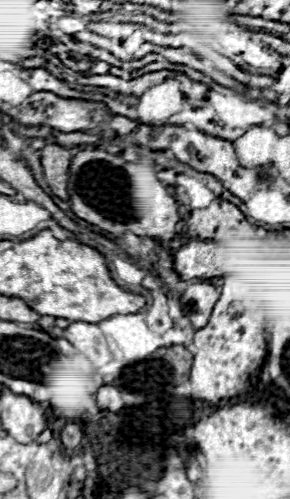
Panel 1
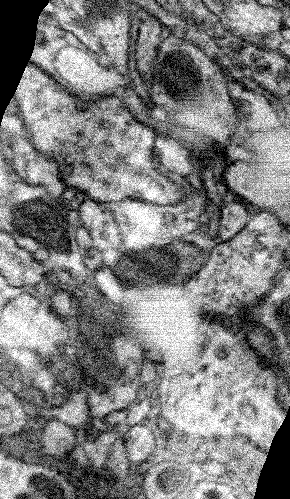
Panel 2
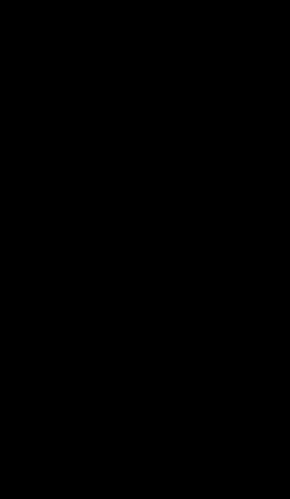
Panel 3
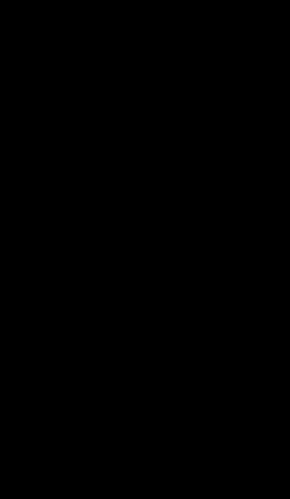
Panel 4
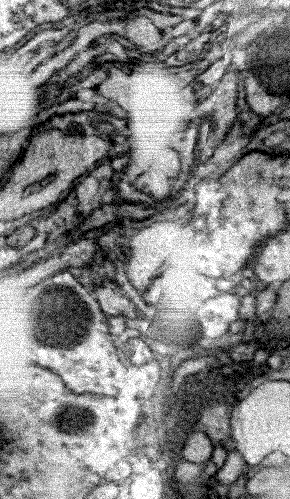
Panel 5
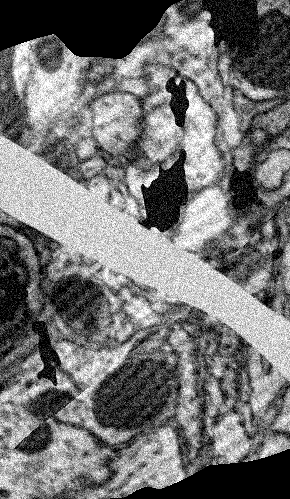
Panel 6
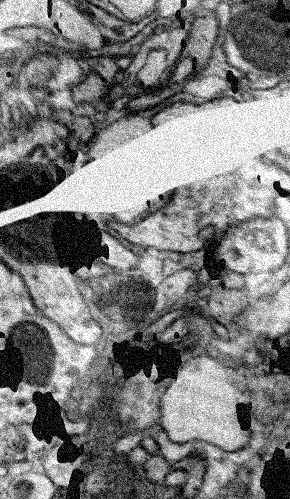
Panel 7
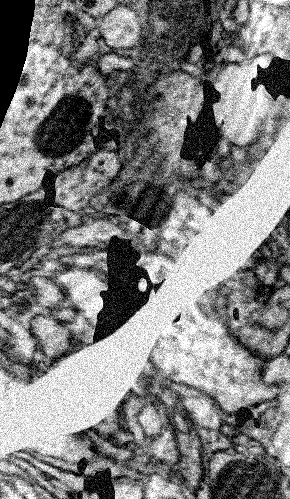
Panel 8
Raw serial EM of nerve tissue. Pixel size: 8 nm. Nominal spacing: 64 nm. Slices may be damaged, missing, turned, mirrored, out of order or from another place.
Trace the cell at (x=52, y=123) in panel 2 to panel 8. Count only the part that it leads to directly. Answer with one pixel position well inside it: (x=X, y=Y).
(x=196, y=351)

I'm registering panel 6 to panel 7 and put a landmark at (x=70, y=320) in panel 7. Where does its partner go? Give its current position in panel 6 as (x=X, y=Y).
(x=78, y=369)

